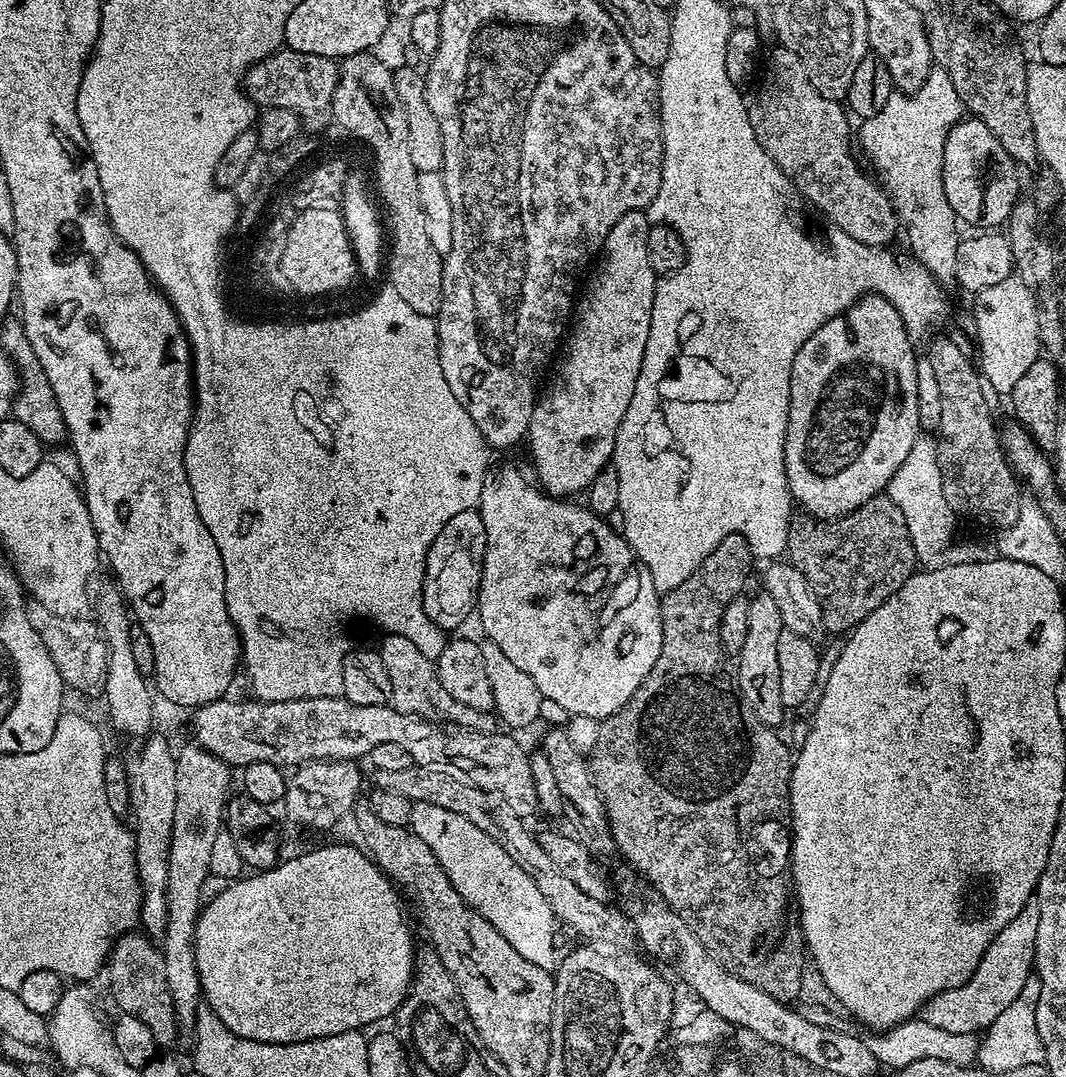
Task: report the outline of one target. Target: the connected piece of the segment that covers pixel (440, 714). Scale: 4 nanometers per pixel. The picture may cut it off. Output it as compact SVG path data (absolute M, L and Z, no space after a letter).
M388 634L383 639L384 641L378 645L378 651L382 658L382 666L386 666L386 674L390 674L391 707L398 709L402 714L420 716L423 720L434 720L445 724L459 724L460 727L472 728L475 732L490 732L497 727L498 720L492 712L474 710L470 706L458 702L458 698L452 697L447 690L442 690L442 682L436 673L435 663L428 660L426 654L422 654L422 650L418 650L418 646L414 646L414 642L410 642L410 638Z

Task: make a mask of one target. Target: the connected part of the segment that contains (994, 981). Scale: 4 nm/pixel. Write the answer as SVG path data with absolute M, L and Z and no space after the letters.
M1035 898L1026 902L1022 910L1018 910L1018 918L1010 922L990 942L982 962L978 962L978 970L966 983L927 1001L922 1009L922 1018L930 1022L930 1026L938 1026L938 1030L950 1030L950 1034L983 1034L988 1027L1018 998L1022 986L1026 986L1026 978L1033 975L1036 963L1036 939L1038 938L1038 902Z

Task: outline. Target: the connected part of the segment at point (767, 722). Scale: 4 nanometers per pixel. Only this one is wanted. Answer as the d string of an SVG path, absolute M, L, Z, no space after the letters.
M764 590L761 593L761 596L753 595L748 601L750 627L746 630L746 643L738 654L740 665L735 665L734 675L740 691L744 693L744 702L752 707L758 722L768 728L779 729L786 710L778 694L778 638L786 631L786 612L781 608L779 600L772 596L771 591Z

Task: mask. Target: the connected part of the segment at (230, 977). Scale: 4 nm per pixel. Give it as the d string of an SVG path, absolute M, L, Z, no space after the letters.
M328 844L325 848L316 848L313 852L292 856L289 860L281 859L270 869L231 881L212 901L208 900L201 907L194 930L193 948L202 996L207 1007L212 1008L214 1014L218 1014L218 1018L222 1018L222 1022L226 1022L226 1026L234 1030L236 1036L267 1044L297 1044L343 1032L367 1029L367 1024L372 1024L375 1020L384 1020L387 1016L388 1019L395 1017L396 1011L400 1009L400 1003L406 998L408 987L412 984L414 971L412 932L408 929L407 918L404 917L401 893L367 851L353 844Z

